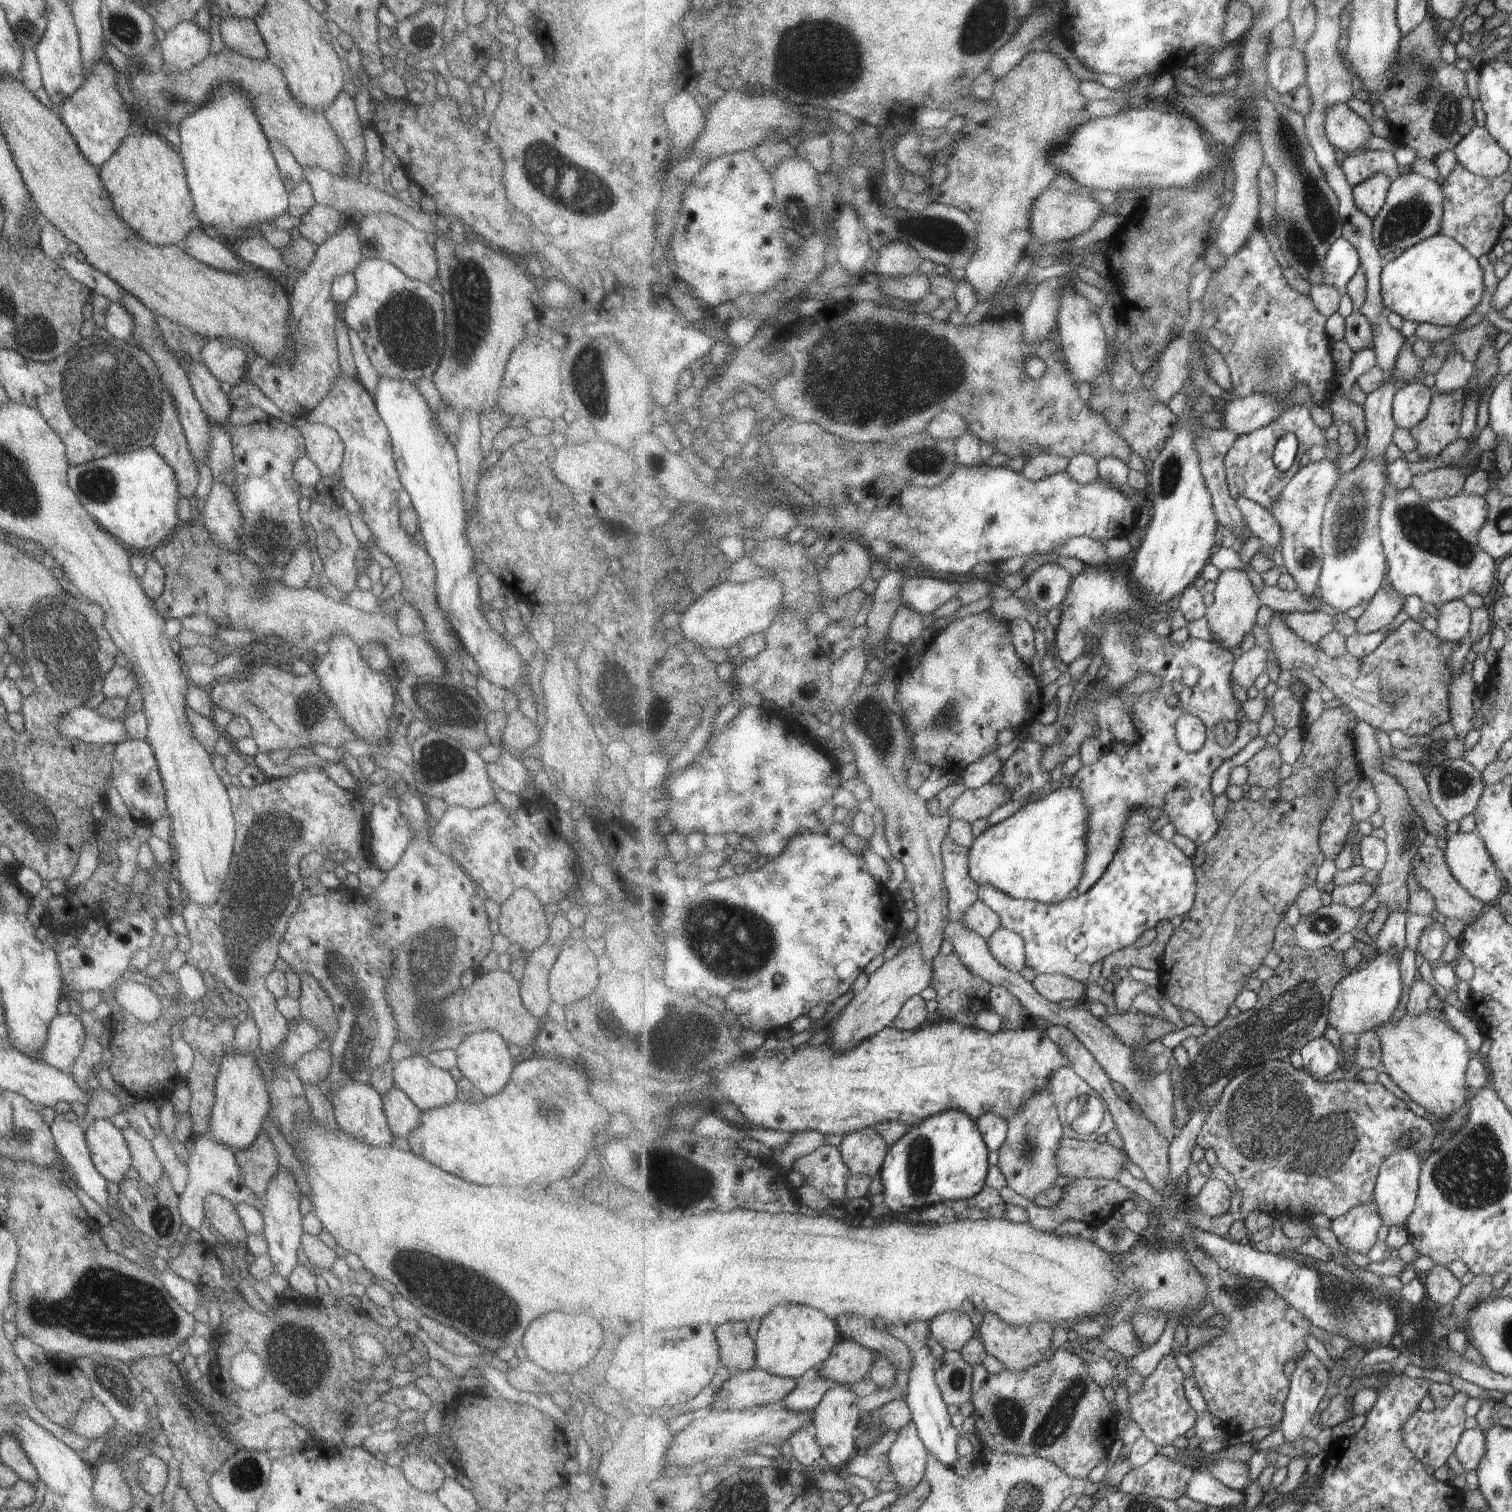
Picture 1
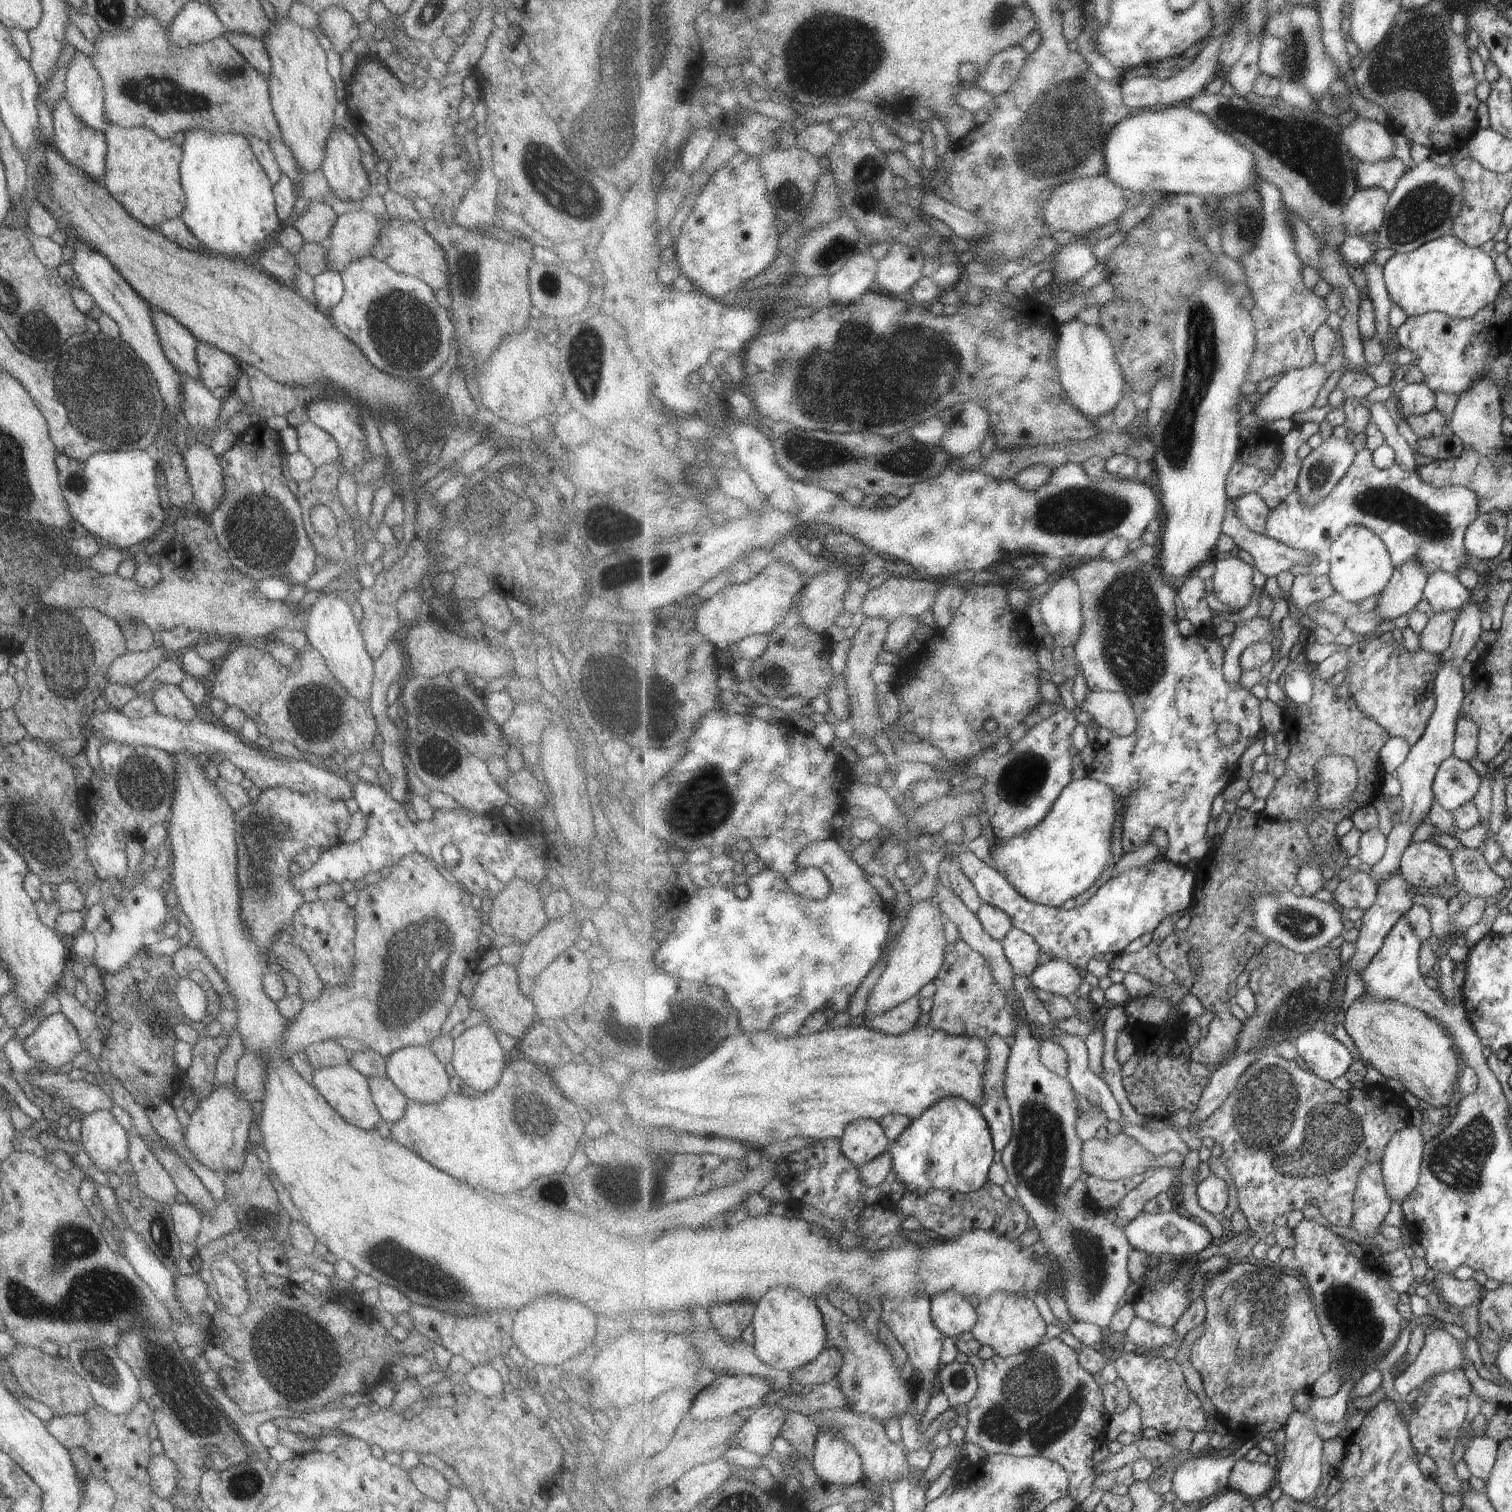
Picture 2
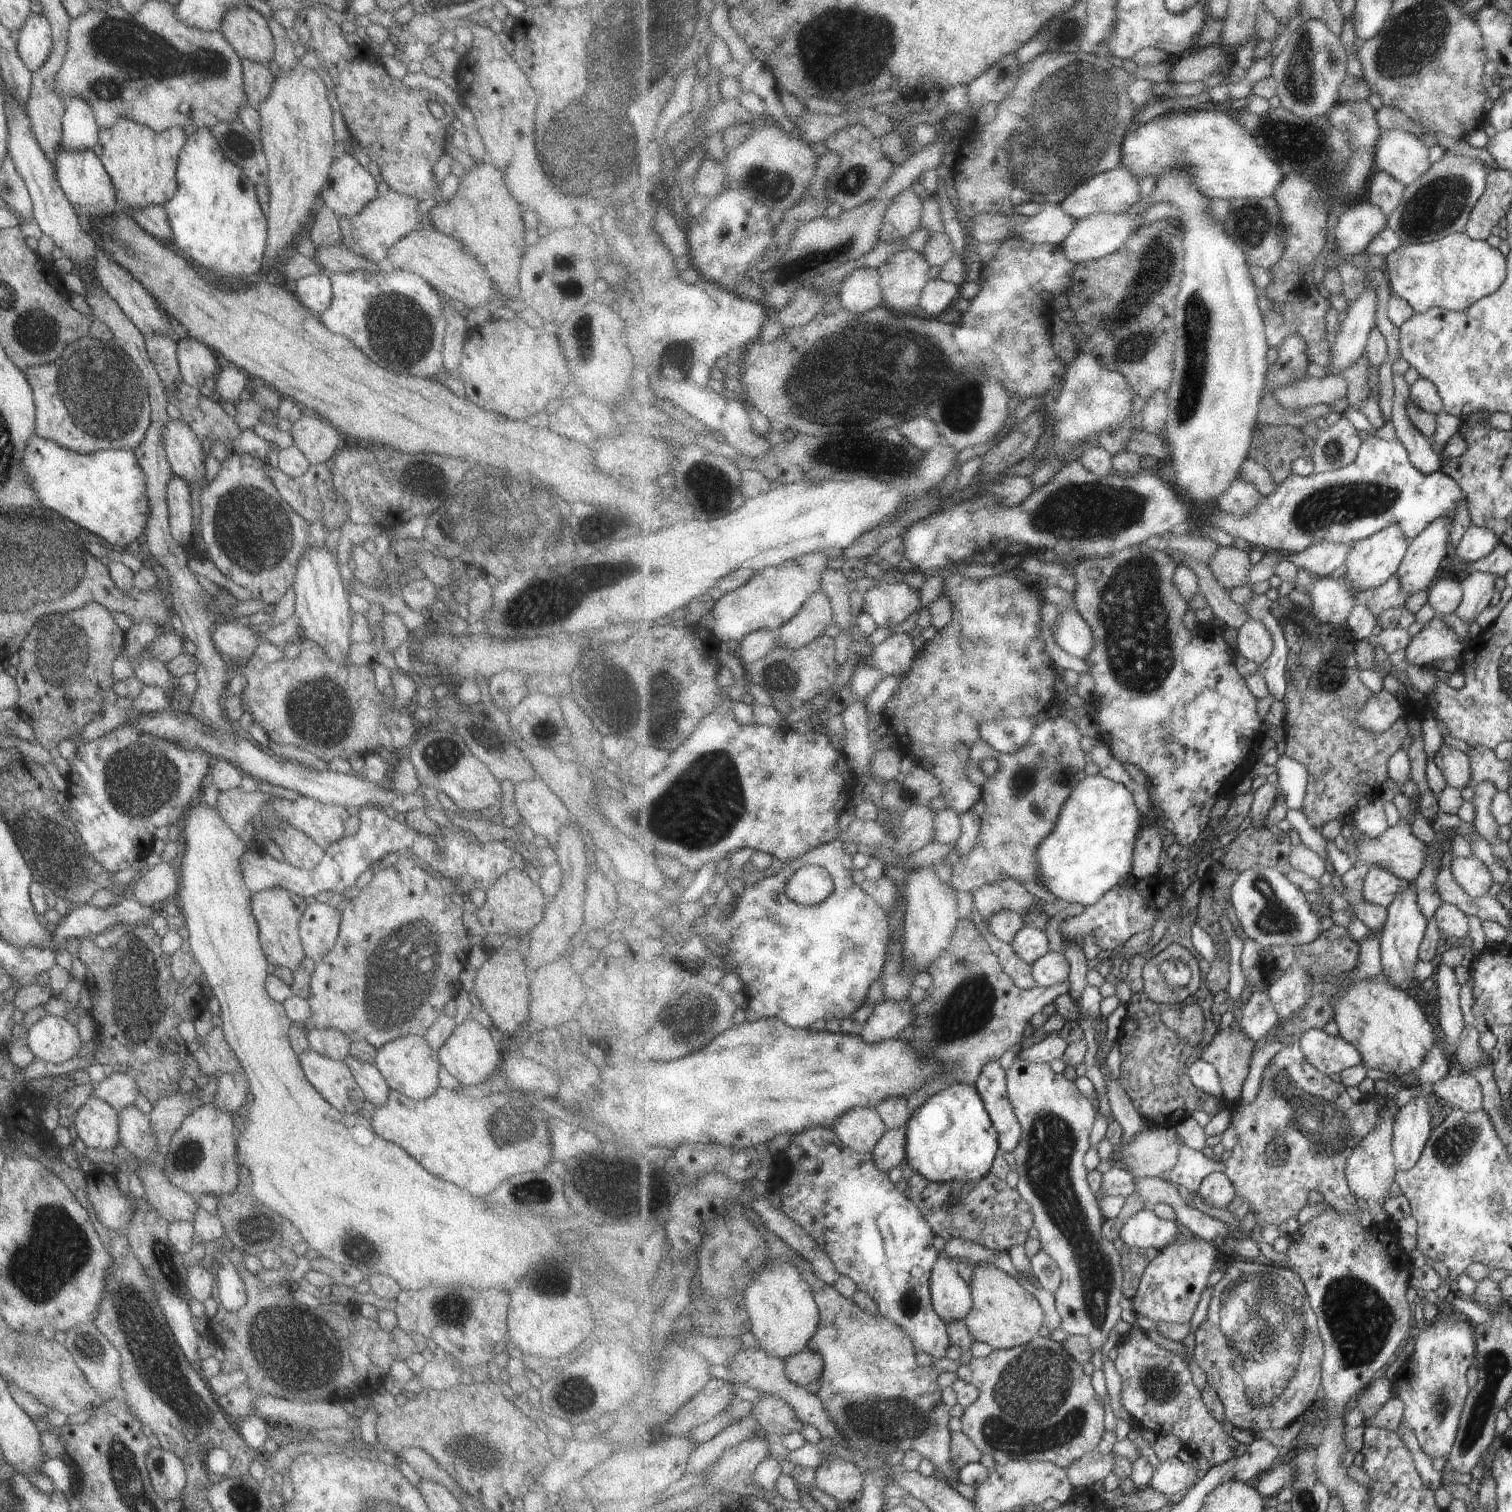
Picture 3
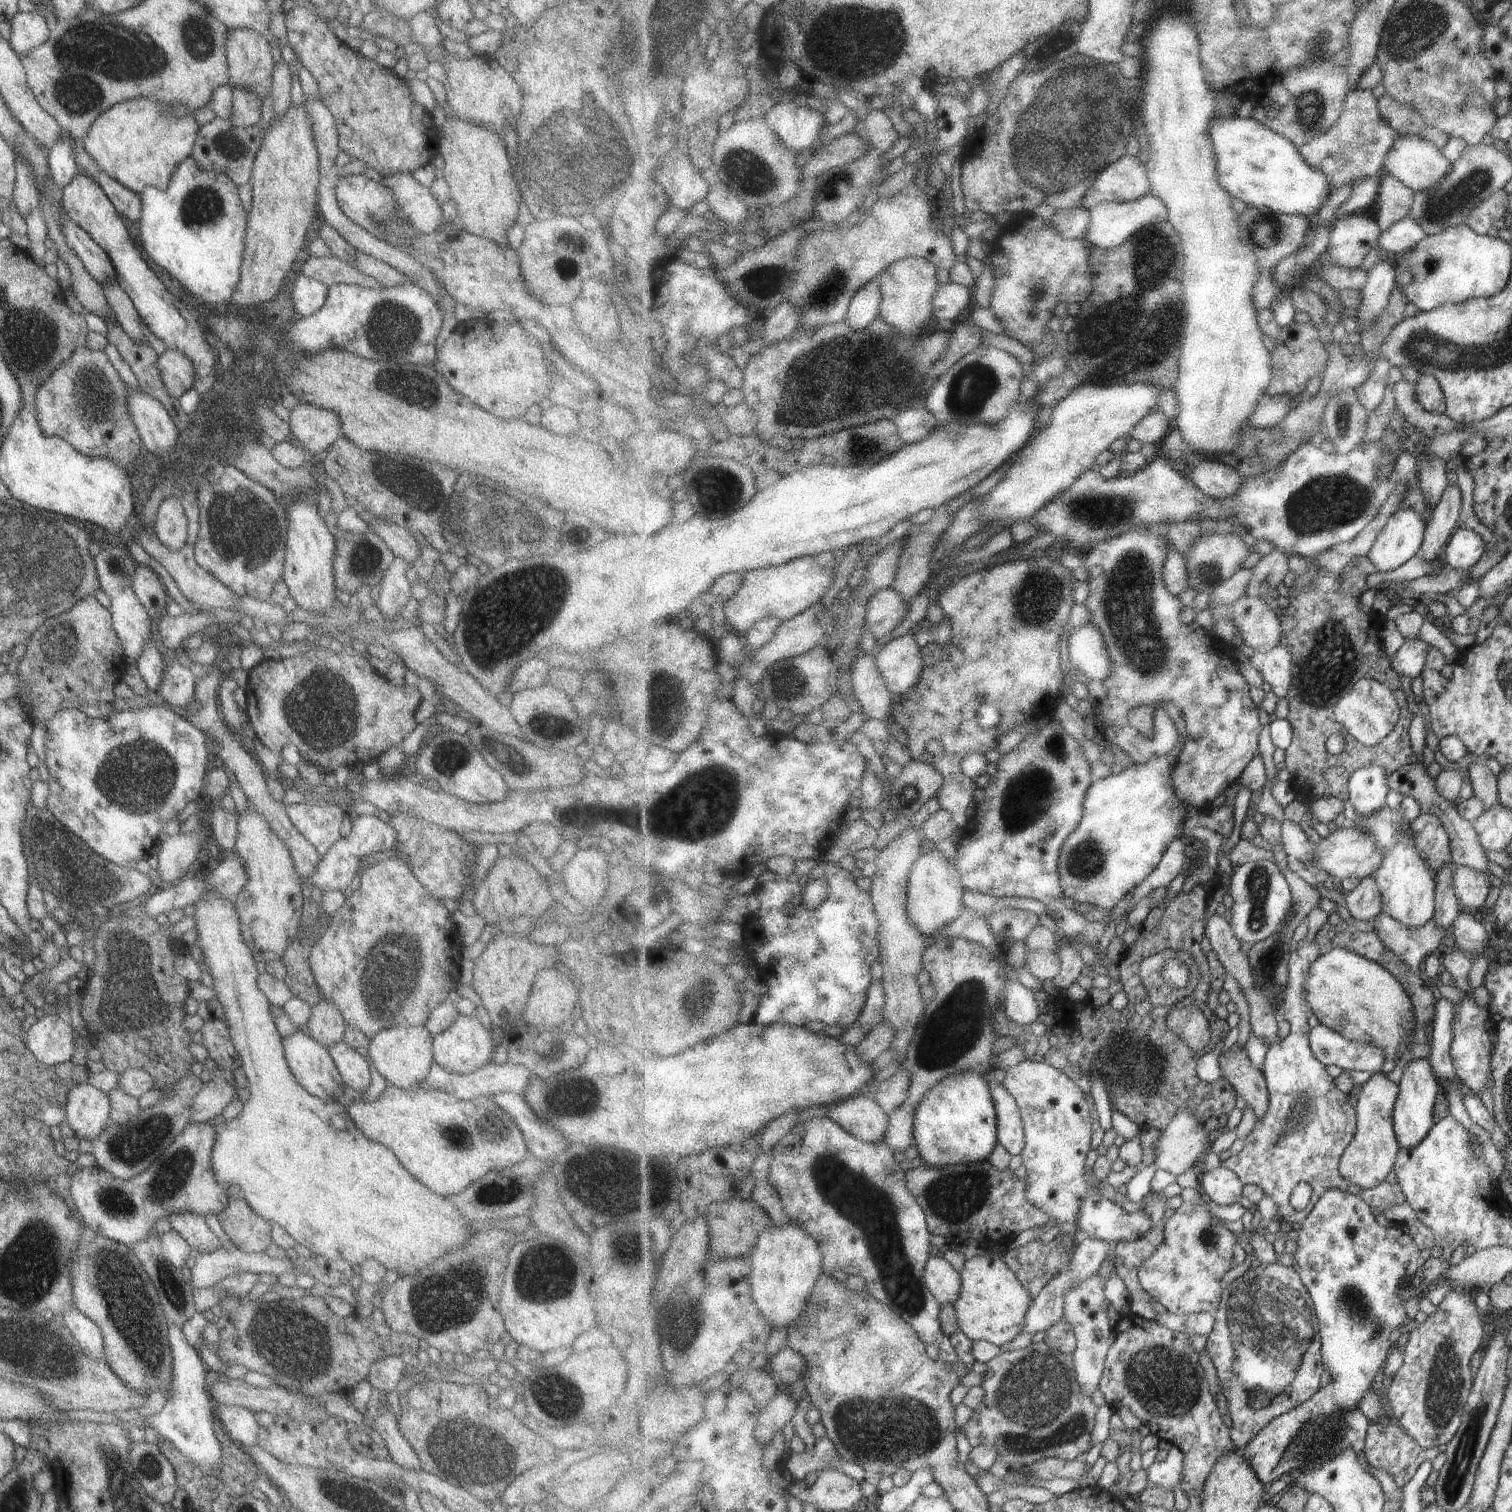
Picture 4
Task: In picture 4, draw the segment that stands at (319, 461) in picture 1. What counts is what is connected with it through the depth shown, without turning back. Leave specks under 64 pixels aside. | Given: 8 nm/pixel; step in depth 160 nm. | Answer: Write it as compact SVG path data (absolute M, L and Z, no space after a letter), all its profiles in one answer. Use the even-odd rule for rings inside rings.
M296 402L290 410L288 430L295 443L307 448L310 456L319 457L340 436L339 418L333 410Z

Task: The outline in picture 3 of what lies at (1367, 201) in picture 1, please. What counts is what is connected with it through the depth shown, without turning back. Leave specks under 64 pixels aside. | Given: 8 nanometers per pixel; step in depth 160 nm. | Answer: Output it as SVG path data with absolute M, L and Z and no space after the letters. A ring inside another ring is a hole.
M1367 199L1359 200L1351 205L1336 222L1335 245L1341 247L1346 255L1360 255L1367 251L1376 236L1386 229L1388 216L1385 211Z

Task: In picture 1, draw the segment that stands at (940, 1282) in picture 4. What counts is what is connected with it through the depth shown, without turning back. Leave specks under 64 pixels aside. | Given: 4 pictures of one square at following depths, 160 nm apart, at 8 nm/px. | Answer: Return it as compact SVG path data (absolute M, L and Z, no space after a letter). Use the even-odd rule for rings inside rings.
M957 1310L943 1312L932 1321L932 1336L947 1348L947 1351L961 1351L971 1338L976 1336L977 1326L973 1324L971 1316L967 1312Z

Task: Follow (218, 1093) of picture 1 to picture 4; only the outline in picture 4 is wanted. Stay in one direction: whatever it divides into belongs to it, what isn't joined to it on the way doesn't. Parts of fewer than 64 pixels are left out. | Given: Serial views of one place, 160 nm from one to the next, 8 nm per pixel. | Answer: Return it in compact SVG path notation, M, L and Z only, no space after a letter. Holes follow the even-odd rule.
M209 1123L203 1124L187 1124L171 1144L157 1156L156 1160L149 1168L145 1168L143 1172L121 1180L108 1174L105 1170L100 1170L97 1166L89 1166L89 1168L76 1169L69 1176L69 1200L74 1212L82 1224L101 1237L113 1240L121 1245L131 1246L145 1240L151 1232L154 1231L156 1220L166 1219L167 1216L179 1214L179 1212L189 1212L204 1218L206 1214L217 1214L222 1208L225 1208L227 1195L226 1187L216 1181L212 1168L210 1167L210 1152L214 1145L216 1130Z

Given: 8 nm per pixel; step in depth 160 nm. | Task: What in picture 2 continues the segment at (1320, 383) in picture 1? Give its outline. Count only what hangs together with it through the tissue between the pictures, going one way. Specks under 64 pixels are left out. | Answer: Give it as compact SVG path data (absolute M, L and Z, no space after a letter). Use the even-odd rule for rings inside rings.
M1263 180L1259 187L1262 200L1262 225L1254 249L1243 255L1239 262L1245 269L1254 305L1250 309L1256 324L1256 356L1249 367L1248 381L1260 382L1265 378L1283 376L1292 370L1308 367L1316 362L1314 334L1329 320L1325 298L1317 296L1303 282L1304 262L1296 251L1290 223L1284 212L1281 189Z

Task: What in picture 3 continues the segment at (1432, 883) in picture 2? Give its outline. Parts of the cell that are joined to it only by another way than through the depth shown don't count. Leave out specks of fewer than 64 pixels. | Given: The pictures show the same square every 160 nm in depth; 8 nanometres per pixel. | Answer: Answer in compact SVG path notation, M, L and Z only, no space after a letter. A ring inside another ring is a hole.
M1399 821L1395 826L1389 827L1388 831L1377 839L1361 834L1360 843L1355 843L1359 852L1356 860L1361 860L1371 867L1373 865L1382 866L1393 871L1399 878L1415 883L1432 856L1432 852L1428 849L1427 844L1421 842L1417 836L1413 836L1413 830L1410 826Z

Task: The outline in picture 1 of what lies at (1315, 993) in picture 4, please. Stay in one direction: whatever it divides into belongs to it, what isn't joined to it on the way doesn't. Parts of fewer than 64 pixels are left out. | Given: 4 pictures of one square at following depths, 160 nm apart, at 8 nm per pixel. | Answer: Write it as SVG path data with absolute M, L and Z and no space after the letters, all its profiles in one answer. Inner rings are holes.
M1409 1012L1401 1020L1387 1020L1381 1028L1375 1028L1381 1040L1383 1069L1392 1081L1404 1091L1417 1105L1441 1120L1446 1120L1453 1112L1461 1110L1470 1100L1473 1090L1468 1084L1468 1066L1473 1058L1465 1036L1453 1029L1445 1020L1433 1018L1427 1012L1421 1016L1411 1016Z

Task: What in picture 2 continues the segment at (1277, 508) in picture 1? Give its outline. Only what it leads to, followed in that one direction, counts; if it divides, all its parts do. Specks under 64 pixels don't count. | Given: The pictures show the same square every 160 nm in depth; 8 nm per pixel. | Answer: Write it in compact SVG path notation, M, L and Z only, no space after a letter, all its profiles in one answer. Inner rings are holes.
M1331 437L1311 450L1296 488L1302 500L1314 507L1330 495L1351 468L1357 453L1349 437L1342 440Z

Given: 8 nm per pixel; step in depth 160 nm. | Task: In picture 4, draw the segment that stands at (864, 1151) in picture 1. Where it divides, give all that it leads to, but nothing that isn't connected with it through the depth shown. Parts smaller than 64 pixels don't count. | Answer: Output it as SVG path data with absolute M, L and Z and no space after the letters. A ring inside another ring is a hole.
M871 1096L849 1097L827 1108L827 1117L861 1140L877 1143L888 1134L889 1115Z

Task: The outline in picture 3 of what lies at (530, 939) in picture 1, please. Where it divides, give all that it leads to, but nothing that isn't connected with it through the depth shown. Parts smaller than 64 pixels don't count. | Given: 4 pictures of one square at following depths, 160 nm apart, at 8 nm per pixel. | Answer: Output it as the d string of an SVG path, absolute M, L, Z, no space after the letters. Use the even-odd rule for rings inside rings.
M509 869L494 880L494 883L486 890L483 906L474 910L484 936L489 938L503 938L507 930L531 930L539 920L543 912L543 896L539 886L527 877L524 870Z

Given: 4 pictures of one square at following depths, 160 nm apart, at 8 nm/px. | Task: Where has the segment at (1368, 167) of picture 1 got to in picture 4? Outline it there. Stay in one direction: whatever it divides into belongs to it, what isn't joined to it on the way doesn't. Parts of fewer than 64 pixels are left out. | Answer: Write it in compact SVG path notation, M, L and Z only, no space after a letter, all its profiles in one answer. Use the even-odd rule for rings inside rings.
M1386 174L1381 180L1378 203L1378 224L1384 231L1409 216L1415 202L1416 193L1402 184L1396 177Z

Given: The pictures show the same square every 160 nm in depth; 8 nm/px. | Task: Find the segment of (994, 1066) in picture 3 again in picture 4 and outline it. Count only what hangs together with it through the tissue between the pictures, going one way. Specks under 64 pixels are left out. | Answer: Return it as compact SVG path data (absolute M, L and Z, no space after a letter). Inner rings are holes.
M989 1077L989 1084L992 1085L993 1100L996 1101L997 1108L997 1130L998 1130L998 1142L1003 1145L1012 1155L1021 1154L1025 1150L1026 1134L1023 1120L1022 1109L1020 1108L1015 1096L1003 1086L1002 1082L993 1081Z

